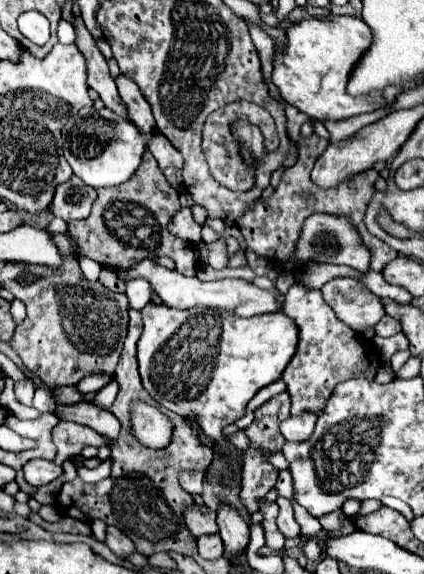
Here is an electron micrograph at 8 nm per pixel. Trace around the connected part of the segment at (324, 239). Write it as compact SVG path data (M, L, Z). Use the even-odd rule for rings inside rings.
M314 214L308 216L306 222L302 224L302 232L294 250L292 260L284 262L282 268L292 270L294 264L300 268L306 262L334 262L334 264L344 264L354 268L360 274L370 272L370 250L362 244L358 230L354 228L354 224L350 224L350 220L346 220L346 216L330 216L330 214Z

